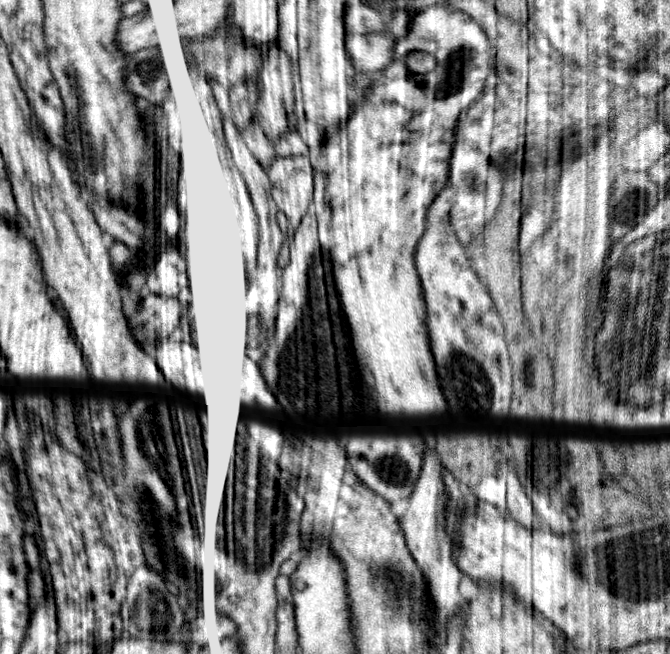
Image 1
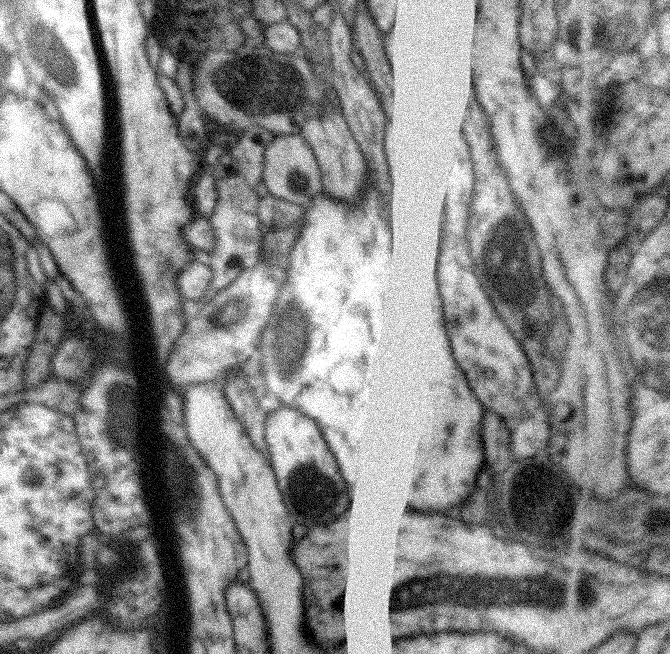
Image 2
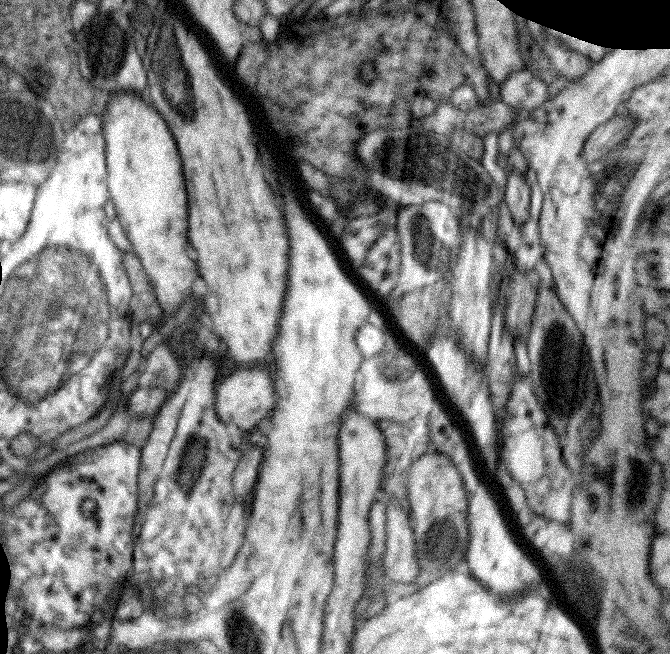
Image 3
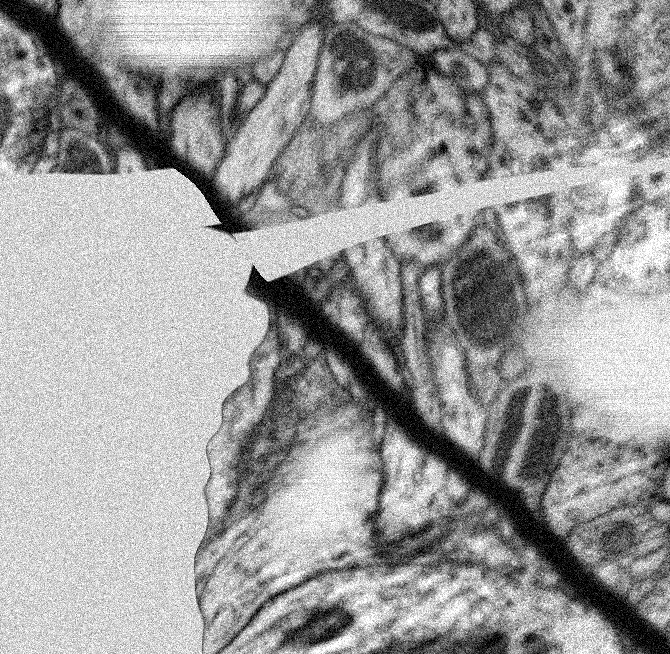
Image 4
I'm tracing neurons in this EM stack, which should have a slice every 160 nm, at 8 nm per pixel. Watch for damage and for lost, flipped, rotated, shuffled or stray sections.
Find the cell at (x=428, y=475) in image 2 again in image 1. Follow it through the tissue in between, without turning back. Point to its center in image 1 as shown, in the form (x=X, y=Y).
(x=356, y=371)

